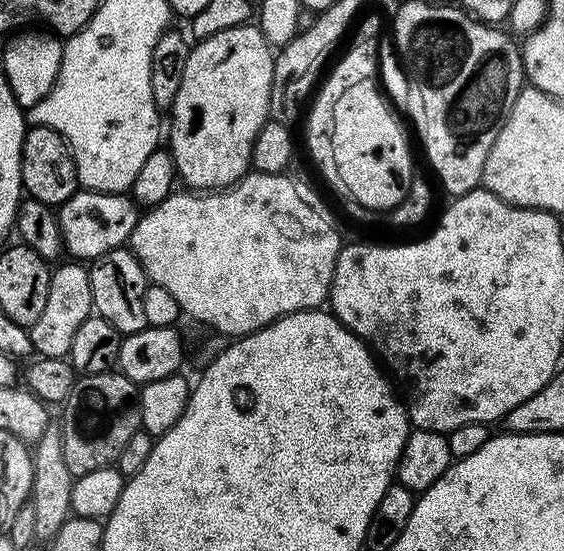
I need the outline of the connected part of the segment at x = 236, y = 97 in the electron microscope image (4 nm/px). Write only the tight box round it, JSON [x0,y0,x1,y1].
[169,23,276,190]

